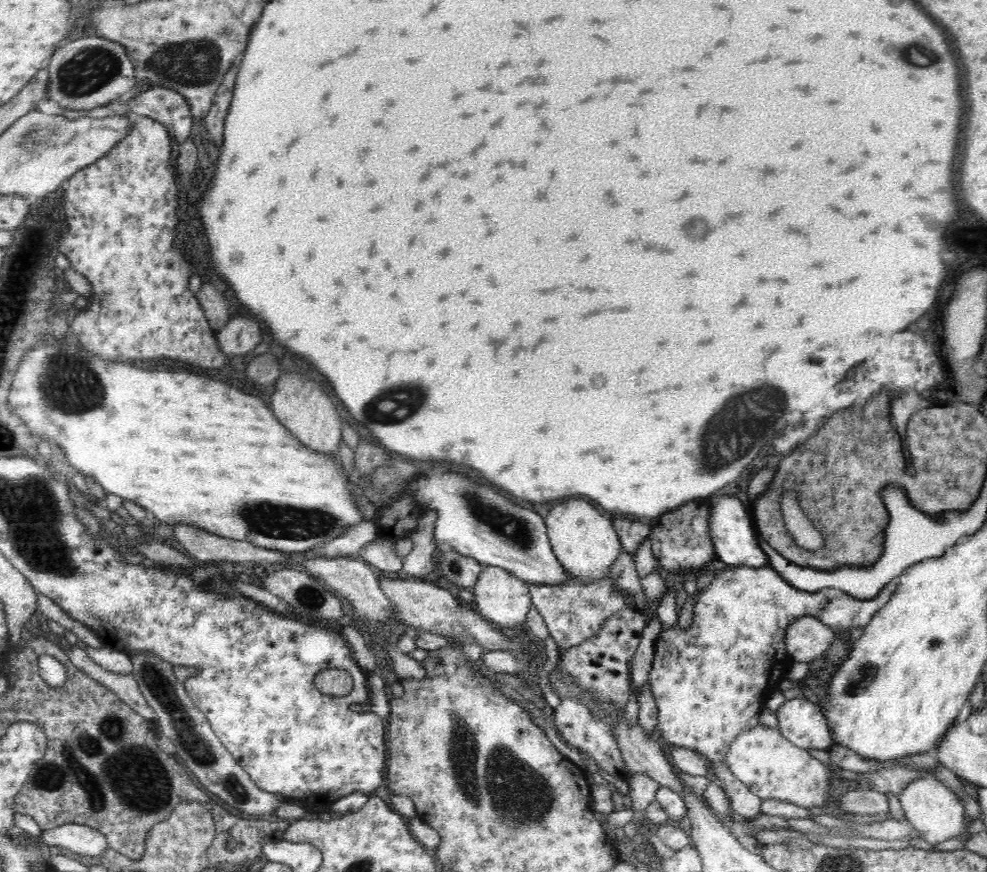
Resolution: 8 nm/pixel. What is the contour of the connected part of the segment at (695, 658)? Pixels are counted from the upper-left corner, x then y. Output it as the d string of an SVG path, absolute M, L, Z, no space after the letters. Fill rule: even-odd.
M748 565L728 566L726 570L709 573L709 576L711 579L709 585L706 585L699 592L695 601L697 603L694 604L693 608L692 624L688 626L688 630L682 629L682 626L679 626L677 623L671 628L663 628L658 633L658 638L654 643L654 656L647 684L649 684L649 688L651 688L651 693L653 694L658 707L657 719L659 722L658 726L661 729L661 738L663 742L678 747L684 747L686 749L692 749L693 751L704 754L708 760L711 778L717 780L723 787L724 791L726 791L726 795L728 795L731 802L730 810L734 813L736 818L747 820L761 811L760 803L762 799L756 796L756 794L754 794L742 781L739 781L738 778L730 772L730 769L725 765L725 756L726 752L729 751L731 742L738 736L738 734L743 733L745 730L753 729L756 725L760 725L758 723L760 722L758 718L760 718L760 710L765 706L766 699L777 689L779 683L787 678L786 670L794 663L794 659L792 659L792 655L786 651L786 628L788 628L792 622L796 622L798 618L805 616L816 617L826 626L833 628L835 632L848 630L848 628L858 628L858 626L866 626L874 616L874 613L876 613L878 609L881 609L882 606L890 600L896 586L896 579L890 581L887 585L884 585L884 588L881 588L881 591L878 592L876 596L867 599L857 599L856 597L850 596L848 593L835 593L833 589L822 589L818 590L818 592L800 590L799 588L792 586L789 582L786 582L780 574L768 565L756 568L749 567Z

